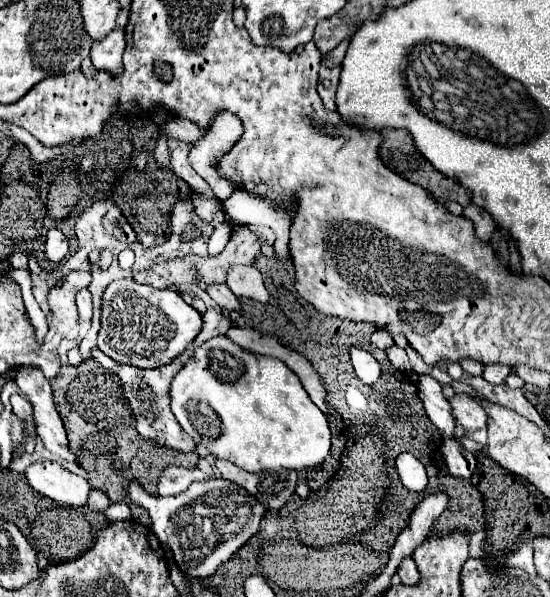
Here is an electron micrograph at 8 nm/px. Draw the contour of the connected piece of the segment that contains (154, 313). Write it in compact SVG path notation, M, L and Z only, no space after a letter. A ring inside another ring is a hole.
M134 279L112 281L102 295L100 331L96 345L102 353L118 363L128 363L142 369L152 369L170 363L198 335L202 327L200 313L182 301L174 289L154 289L140 285Z

